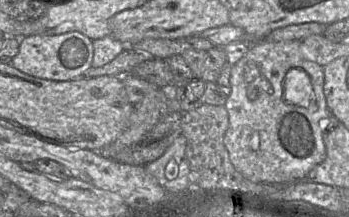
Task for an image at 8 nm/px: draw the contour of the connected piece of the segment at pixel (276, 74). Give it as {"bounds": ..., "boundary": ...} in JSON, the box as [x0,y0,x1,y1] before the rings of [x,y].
{"bounds":[223,40,331,185],"boundary":[[[300,40],[292,41],[253,41],[247,53],[231,67],[230,93],[224,104],[229,117],[229,125],[224,134],[223,142],[229,159],[234,168],[244,178],[254,183],[267,183],[271,185],[288,185],[300,180],[306,180],[308,173],[326,158],[326,149],[323,139],[323,124],[329,119],[331,113],[326,104],[324,94],[324,67],[308,60],[301,52]]]}

